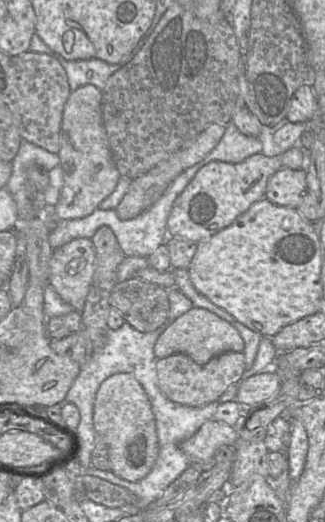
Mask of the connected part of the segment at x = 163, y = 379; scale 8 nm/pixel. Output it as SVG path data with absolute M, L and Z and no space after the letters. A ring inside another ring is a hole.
M225 352L199 365L182 353L156 360L158 386L171 401L191 407L204 406L217 400L231 384L238 382L245 371L243 352Z

